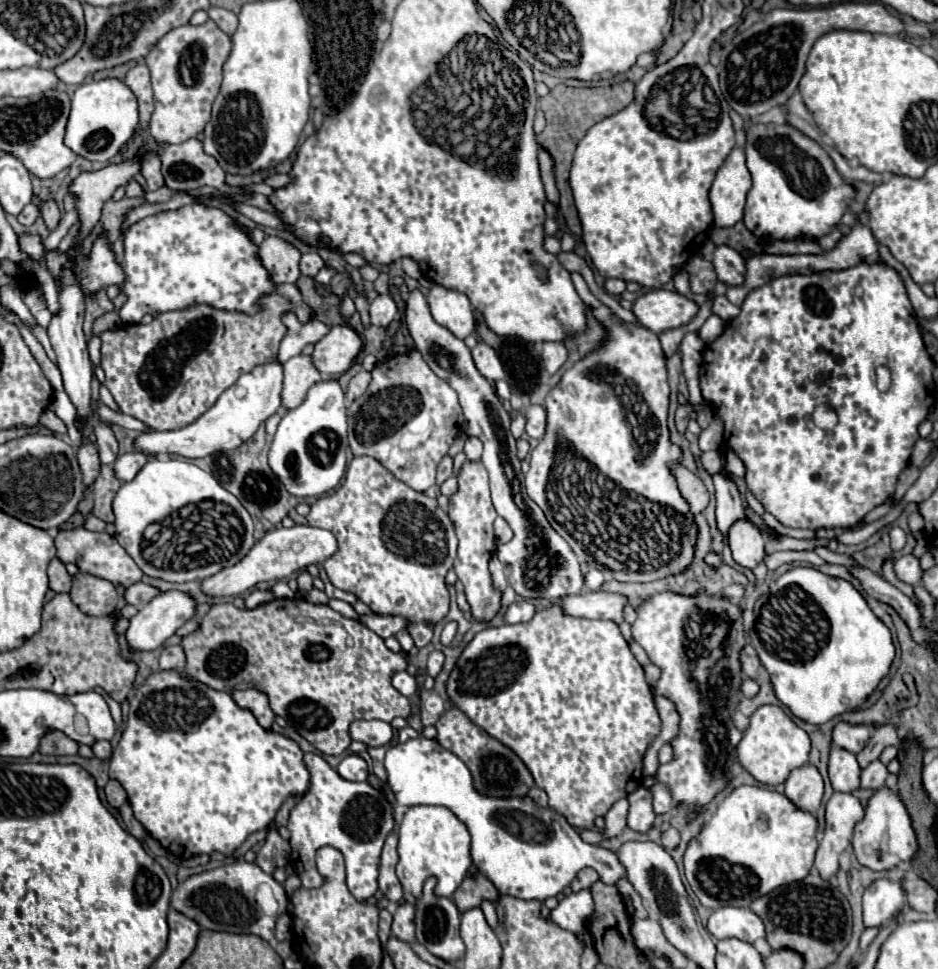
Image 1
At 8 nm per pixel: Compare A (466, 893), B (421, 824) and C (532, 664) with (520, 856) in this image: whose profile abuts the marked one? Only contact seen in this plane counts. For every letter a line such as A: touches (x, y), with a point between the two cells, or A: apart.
A: touches (490, 882)
B: touches (456, 818)
C: touches (564, 817)

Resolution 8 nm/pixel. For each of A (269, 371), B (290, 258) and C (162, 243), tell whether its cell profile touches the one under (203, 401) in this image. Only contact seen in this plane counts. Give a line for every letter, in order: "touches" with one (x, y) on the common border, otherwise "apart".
A: touches (214, 403)
B: touches (285, 283)
C: touches (220, 308)

